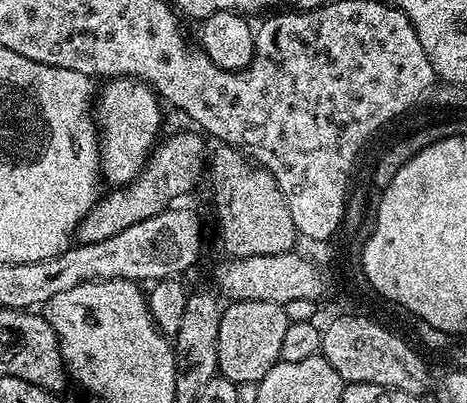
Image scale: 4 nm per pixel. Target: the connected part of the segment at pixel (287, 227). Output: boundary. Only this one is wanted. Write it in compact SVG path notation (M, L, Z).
M229 145L215 148L208 159L208 175L210 171L214 203L218 206L218 235L225 254L238 259L293 252L294 242L299 242L300 236L276 177L239 148Z

